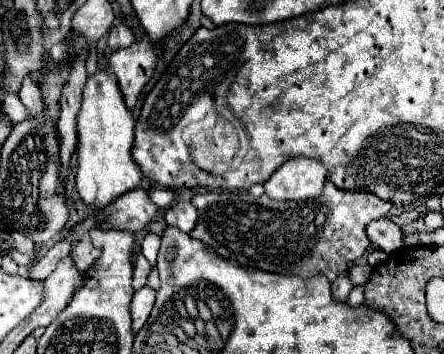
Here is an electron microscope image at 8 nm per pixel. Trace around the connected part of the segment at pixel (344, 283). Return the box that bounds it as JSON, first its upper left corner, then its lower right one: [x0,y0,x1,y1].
[332,273,352,301]

